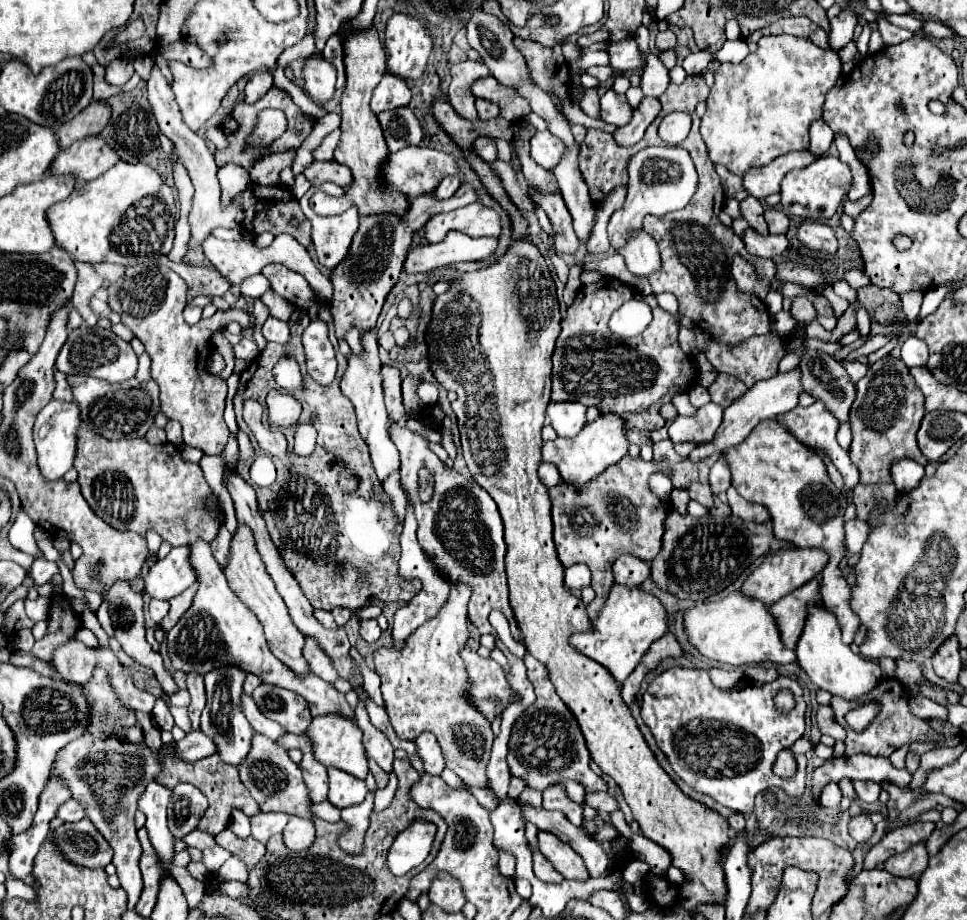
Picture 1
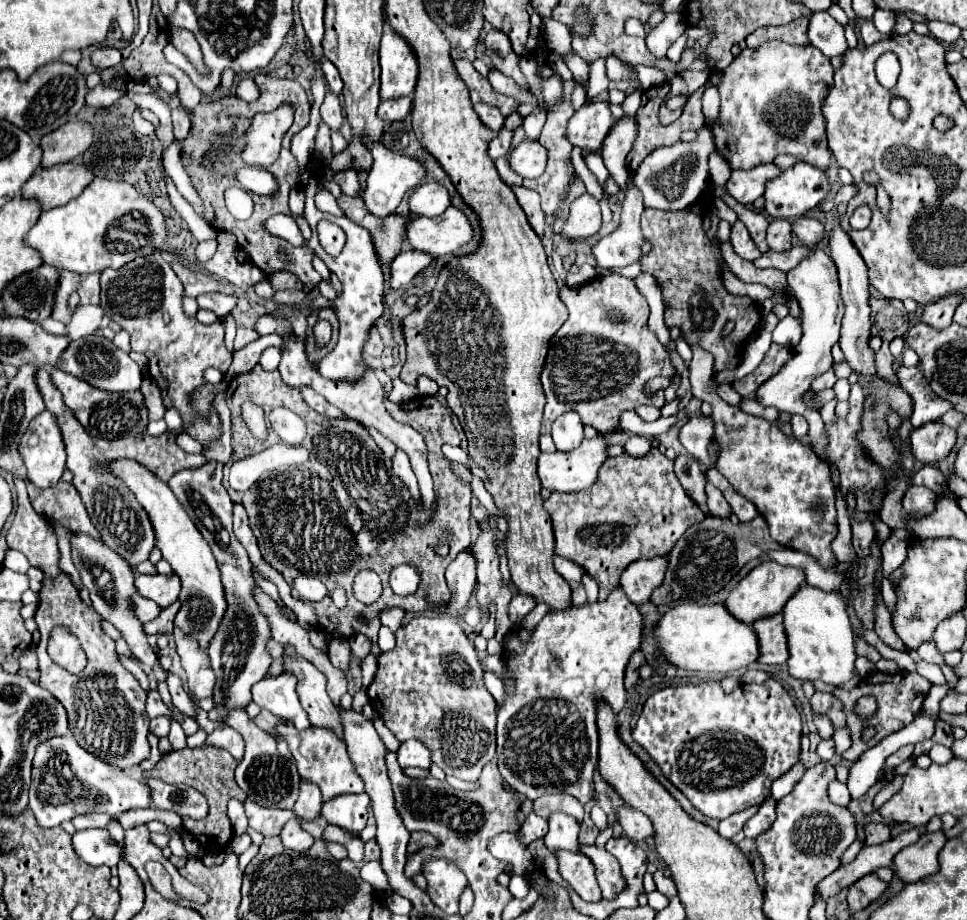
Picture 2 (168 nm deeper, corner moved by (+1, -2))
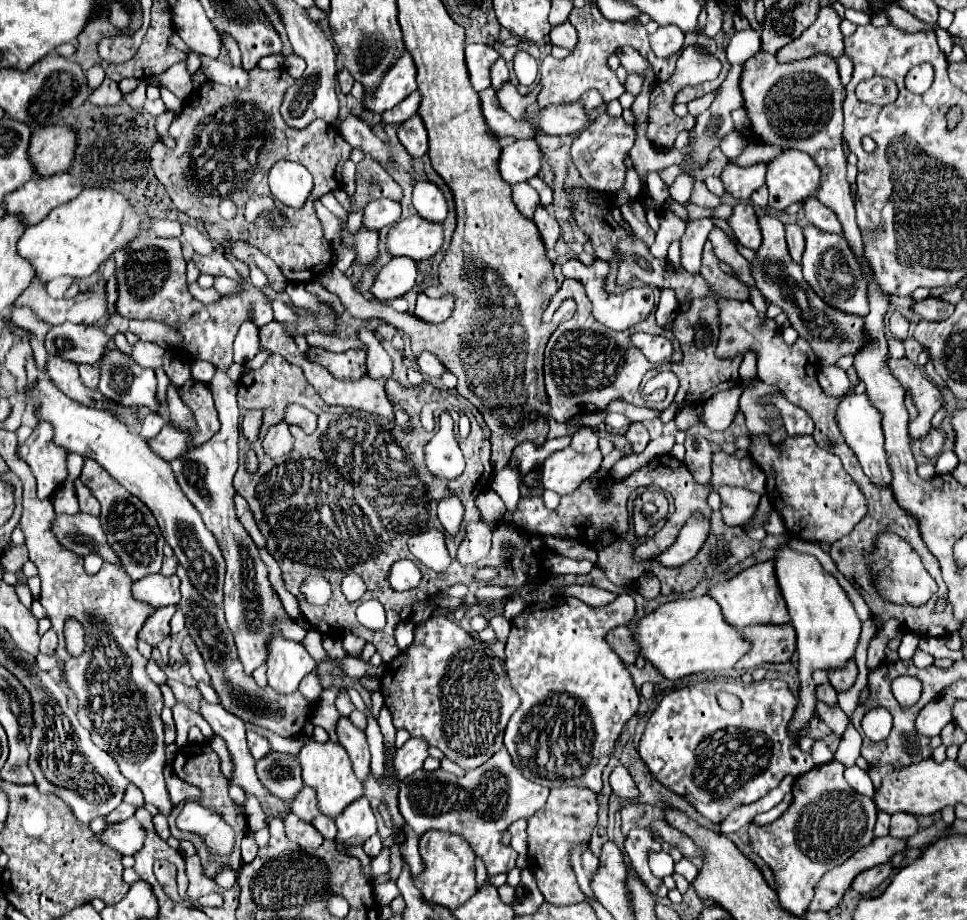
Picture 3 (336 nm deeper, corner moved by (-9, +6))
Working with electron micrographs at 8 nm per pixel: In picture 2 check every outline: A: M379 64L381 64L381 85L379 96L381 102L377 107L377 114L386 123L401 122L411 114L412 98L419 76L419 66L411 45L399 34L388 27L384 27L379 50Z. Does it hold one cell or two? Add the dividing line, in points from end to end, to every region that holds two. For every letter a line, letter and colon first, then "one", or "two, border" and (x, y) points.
A: two, border (410, 96), (404, 95), (381, 101)

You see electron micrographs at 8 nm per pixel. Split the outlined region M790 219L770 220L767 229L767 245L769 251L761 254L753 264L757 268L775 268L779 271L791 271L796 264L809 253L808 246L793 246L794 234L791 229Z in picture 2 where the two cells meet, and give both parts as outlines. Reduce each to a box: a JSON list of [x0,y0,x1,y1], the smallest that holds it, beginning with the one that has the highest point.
[[767,219,794,253],[753,244,809,272]]

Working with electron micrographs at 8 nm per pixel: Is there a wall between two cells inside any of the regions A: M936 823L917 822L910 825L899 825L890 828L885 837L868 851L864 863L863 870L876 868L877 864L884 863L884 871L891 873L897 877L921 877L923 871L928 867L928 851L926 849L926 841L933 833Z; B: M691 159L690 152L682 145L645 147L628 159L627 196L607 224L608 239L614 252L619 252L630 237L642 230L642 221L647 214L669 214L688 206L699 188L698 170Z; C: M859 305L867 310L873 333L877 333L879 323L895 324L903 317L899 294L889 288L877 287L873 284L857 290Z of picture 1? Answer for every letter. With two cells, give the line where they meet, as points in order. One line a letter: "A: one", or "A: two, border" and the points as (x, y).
A: two, border (924, 843), (912, 844), (904, 850), (889, 856), (884, 862)
B: one
C: one

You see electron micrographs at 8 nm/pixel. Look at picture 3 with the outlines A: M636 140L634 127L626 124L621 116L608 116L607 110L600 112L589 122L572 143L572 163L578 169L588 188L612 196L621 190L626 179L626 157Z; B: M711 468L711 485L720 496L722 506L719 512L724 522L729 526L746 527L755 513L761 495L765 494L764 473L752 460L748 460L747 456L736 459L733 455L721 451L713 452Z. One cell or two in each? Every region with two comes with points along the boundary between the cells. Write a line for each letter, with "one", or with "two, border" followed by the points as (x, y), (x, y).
A: one
B: two, border (717, 489), (722, 484), (739, 486), (752, 490), (760, 496)

